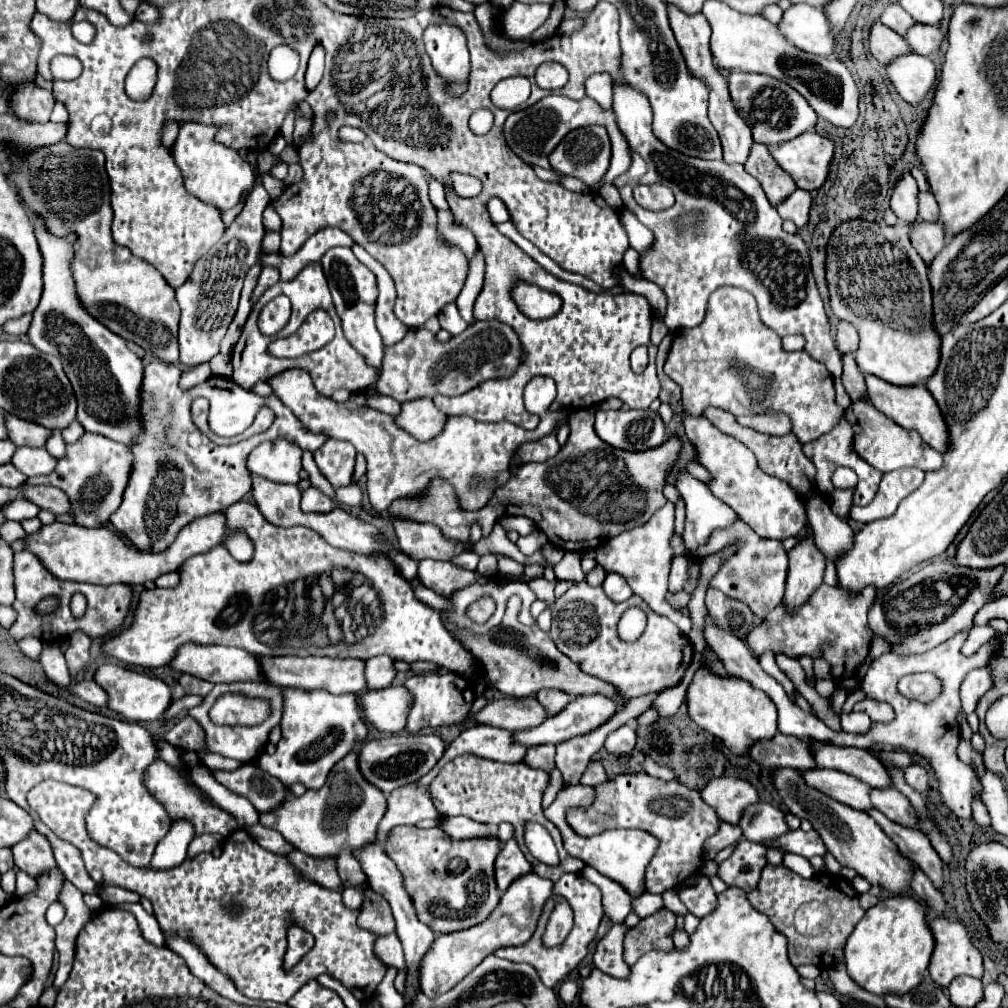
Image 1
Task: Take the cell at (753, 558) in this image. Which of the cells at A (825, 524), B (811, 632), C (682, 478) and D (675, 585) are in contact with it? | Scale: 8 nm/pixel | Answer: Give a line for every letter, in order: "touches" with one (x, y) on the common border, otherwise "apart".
A: apart
B: touches (771, 610)
C: touches (710, 535)
D: touches (686, 572)

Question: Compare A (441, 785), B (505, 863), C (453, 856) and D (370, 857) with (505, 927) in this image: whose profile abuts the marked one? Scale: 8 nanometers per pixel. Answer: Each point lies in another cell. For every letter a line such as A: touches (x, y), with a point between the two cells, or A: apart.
A: touches (540, 876)
B: touches (514, 880)
C: touches (474, 925)
D: touches (422, 961)

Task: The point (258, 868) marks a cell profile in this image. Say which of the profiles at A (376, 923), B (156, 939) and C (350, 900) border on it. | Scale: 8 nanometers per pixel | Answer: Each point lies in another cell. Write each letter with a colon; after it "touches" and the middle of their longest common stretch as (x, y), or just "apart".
A: touches (365, 928)
B: touches (159, 926)
C: touches (345, 905)

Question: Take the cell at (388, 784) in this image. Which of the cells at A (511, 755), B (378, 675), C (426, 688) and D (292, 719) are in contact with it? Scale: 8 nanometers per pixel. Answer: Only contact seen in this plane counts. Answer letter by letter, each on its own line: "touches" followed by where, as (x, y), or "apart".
A: touches (444, 751)
B: apart
C: touches (419, 732)
D: touches (362, 743)

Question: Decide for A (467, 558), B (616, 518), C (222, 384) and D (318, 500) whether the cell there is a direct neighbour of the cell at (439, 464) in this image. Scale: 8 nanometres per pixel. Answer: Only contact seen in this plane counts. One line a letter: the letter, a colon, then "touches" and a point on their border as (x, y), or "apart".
A: apart
B: touches (453, 495)
C: touches (298, 417)
D: apart

